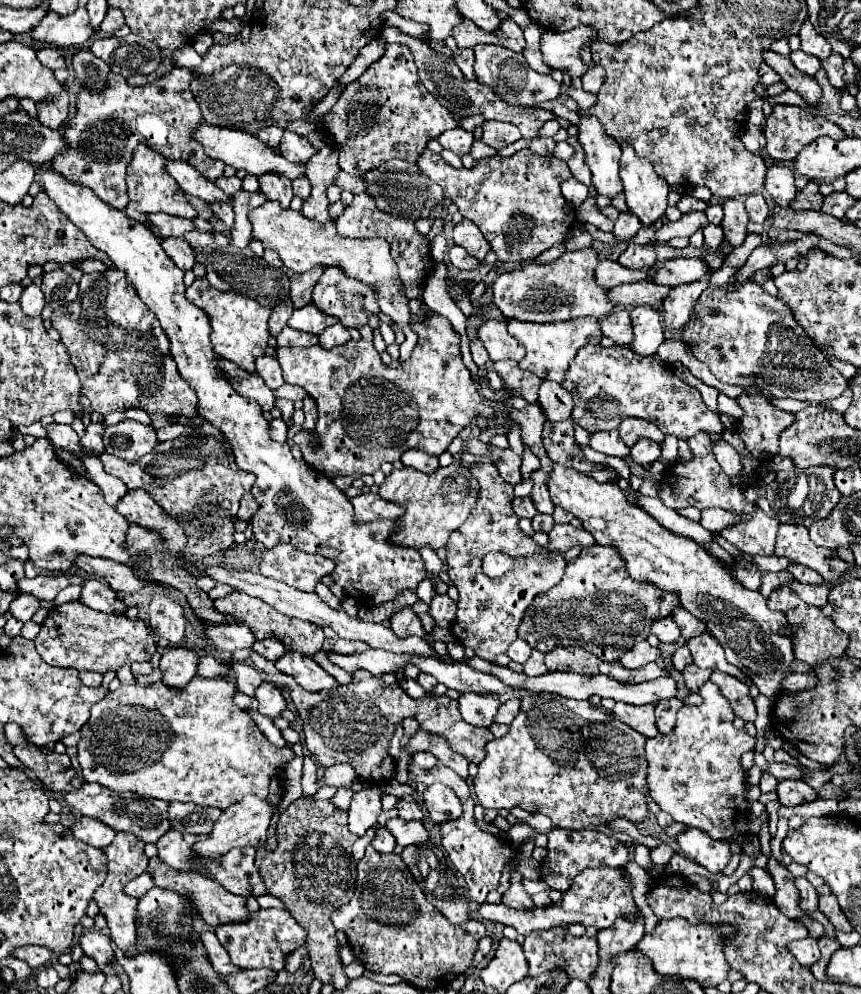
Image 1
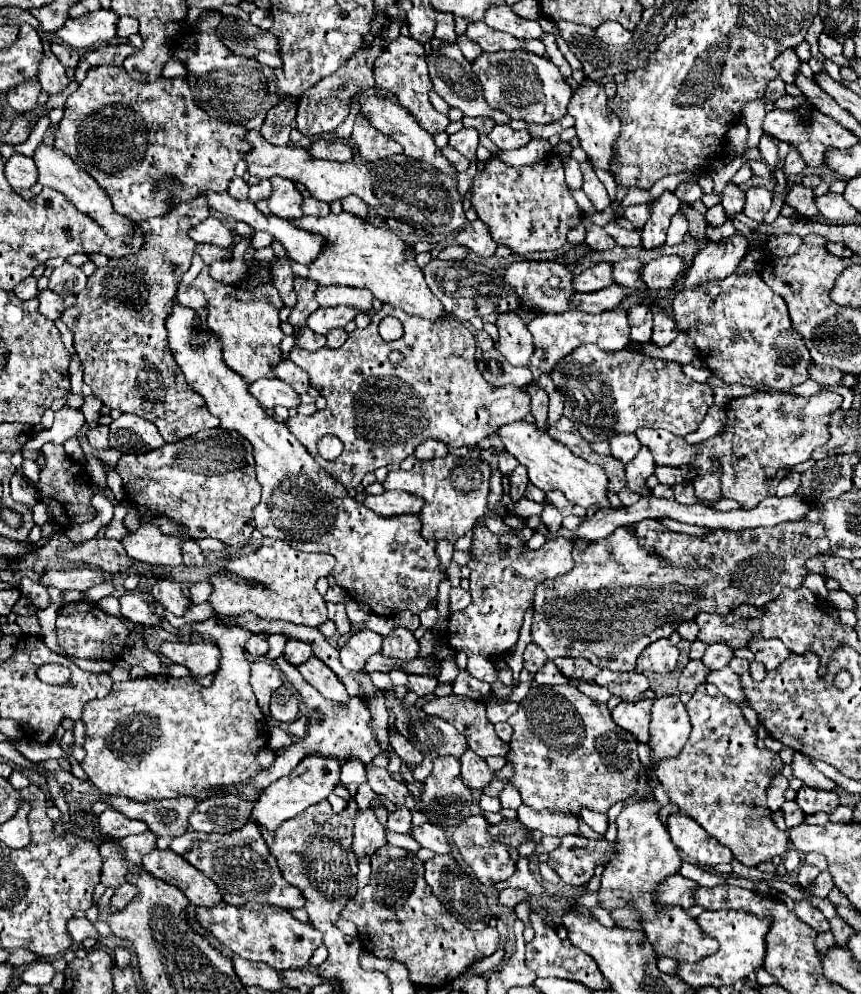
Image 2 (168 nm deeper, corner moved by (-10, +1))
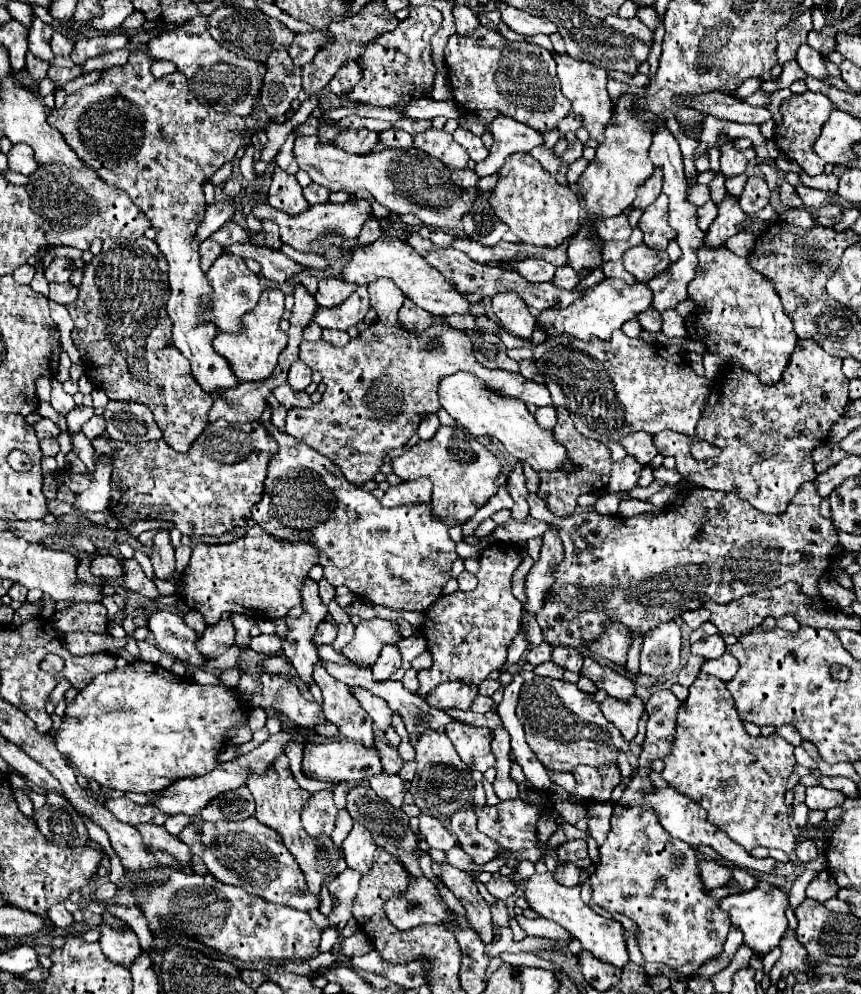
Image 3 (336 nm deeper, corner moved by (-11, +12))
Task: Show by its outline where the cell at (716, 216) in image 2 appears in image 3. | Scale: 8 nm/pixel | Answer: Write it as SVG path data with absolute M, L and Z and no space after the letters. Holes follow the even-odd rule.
M712 200L698 208L698 224L700 224L702 232L708 232L708 226L712 224L714 218L716 218L716 204Z

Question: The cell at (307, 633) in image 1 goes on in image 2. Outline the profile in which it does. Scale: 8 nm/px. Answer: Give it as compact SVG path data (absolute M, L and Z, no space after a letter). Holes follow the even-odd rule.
M263 539L259 551L227 563L229 571L247 579L255 579L259 581L259 585L249 587L229 581L223 575L211 575L209 579L213 585L213 593L209 597L209 603L221 617L251 611L263 619L283 619L307 627L319 627L327 621L327 609L323 595L319 595L319 591L315 589L315 583L319 577L327 577L333 571L333 567L335 559L329 553L303 553L289 547L285 541Z

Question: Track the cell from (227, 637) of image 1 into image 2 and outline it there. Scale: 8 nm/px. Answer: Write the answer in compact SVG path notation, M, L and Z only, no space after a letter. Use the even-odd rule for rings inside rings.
M251 635L251 637L247 639L247 653L249 653L249 655L261 657L261 655L267 653L267 649L269 649L269 645L267 645L267 641L265 641L261 635Z

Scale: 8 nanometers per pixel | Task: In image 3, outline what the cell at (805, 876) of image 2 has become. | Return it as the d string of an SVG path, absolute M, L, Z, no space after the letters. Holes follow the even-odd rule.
M802 840L798 846L796 846L796 858L800 862L808 862L808 860L814 860L818 856L816 852L816 844L812 840Z

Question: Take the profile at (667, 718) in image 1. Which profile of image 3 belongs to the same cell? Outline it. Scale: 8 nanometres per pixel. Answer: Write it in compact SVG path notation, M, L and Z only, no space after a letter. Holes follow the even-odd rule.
M662 690L646 702L648 724L646 740L640 752L640 772L628 784L618 806L614 806L612 828L600 846L600 864L590 874L592 902L606 912L624 914L638 926L638 948L644 962L662 962L680 976L690 978L702 964L722 954L722 946L730 928L730 916L718 908L718 900L708 896L698 876L698 856L694 848L682 840L674 840L660 824L650 808L642 808L642 798L650 792L650 762L670 754L676 714L680 700Z

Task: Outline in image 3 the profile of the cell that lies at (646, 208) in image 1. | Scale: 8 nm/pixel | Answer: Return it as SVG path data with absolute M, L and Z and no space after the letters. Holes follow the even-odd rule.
M668 202L650 204L644 210L638 226L644 232L644 244L654 252L666 250L668 242L676 238L676 232L668 224Z

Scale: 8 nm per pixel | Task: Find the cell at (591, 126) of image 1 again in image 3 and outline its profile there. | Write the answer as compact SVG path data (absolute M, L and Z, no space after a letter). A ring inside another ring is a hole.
M552 52L554 60L556 60L556 70L558 70L558 80L562 84L562 94L572 100L572 108L576 114L584 116L584 128L588 130L590 138L604 142L604 128L608 124L608 120L612 118L612 100L606 92L606 70L598 68L590 62L584 60L574 60L568 54L558 54Z

